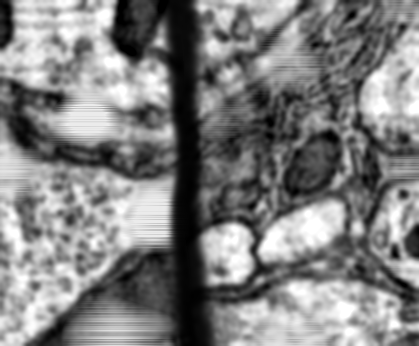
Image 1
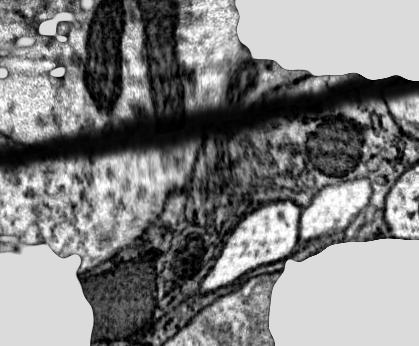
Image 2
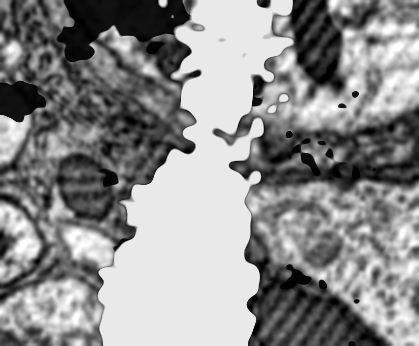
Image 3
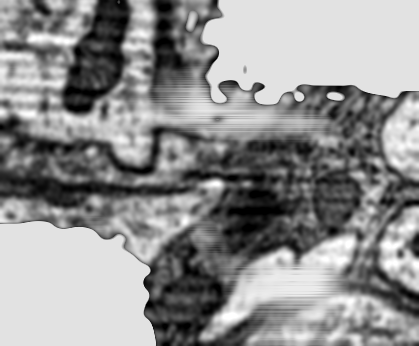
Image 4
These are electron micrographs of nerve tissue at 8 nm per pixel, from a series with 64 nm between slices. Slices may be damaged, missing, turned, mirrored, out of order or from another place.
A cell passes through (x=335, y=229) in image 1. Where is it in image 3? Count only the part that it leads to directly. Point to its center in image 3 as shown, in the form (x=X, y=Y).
(x=89, y=249)

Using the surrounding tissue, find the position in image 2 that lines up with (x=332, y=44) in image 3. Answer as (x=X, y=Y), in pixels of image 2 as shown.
(x=87, y=89)

